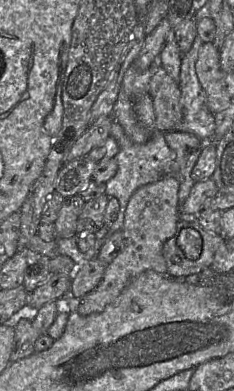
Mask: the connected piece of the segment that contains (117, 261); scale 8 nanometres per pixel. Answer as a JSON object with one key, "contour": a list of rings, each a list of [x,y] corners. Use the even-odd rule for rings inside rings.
{"contour":[[[163,176],[159,181],[144,185],[133,193],[125,211],[122,248],[107,266],[100,283],[80,299],[77,308],[80,315],[102,312],[107,305],[118,298],[135,277],[144,271],[153,270],[158,274],[166,274],[167,265],[162,248],[175,234],[180,220],[178,191],[179,181],[176,177]]]}

